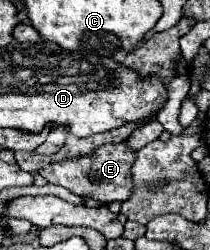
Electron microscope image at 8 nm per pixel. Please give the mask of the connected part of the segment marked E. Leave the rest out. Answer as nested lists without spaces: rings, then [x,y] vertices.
[[[124,142],[120,144],[104,144],[96,152],[80,158],[66,158],[62,162],[50,164],[50,168],[40,170],[42,178],[46,178],[50,184],[64,186],[72,194],[84,196],[84,198],[94,198],[102,204],[110,204],[114,200],[124,202],[130,198],[134,184],[132,184],[132,164],[136,160],[136,152],[128,148]]]

